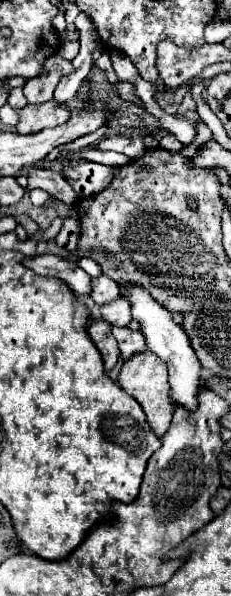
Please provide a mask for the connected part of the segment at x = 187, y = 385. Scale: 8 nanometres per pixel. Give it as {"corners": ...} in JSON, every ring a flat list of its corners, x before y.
{"corners":[[134,286,134,288,122,288,122,296,126,296,132,304,132,316,134,320,138,320,142,324,142,334,146,338,148,348,158,354,162,360,166,360,168,364,168,384,170,384,170,404,172,406,182,406,188,412,194,412,198,406,198,390,202,384,202,366,196,358,196,352,192,350,186,332,182,330,182,326,174,324,172,314,168,310,164,310,152,296,148,290]]}

